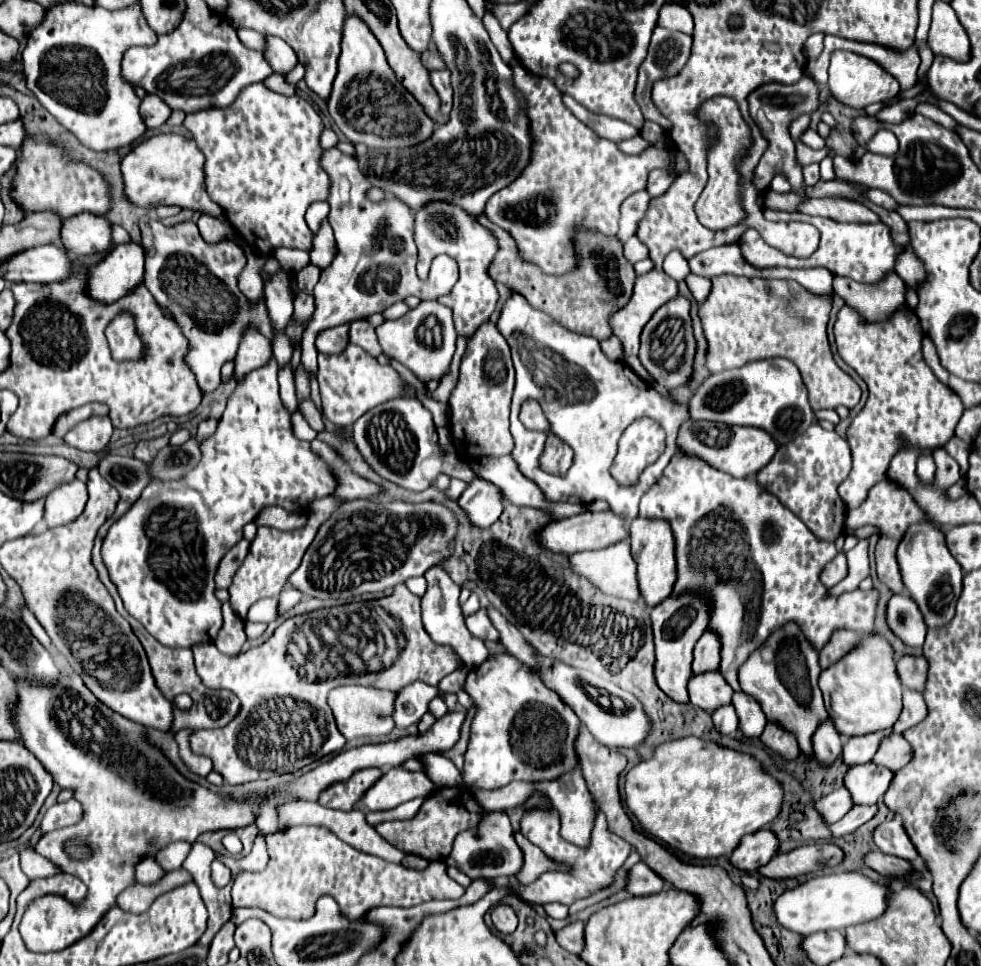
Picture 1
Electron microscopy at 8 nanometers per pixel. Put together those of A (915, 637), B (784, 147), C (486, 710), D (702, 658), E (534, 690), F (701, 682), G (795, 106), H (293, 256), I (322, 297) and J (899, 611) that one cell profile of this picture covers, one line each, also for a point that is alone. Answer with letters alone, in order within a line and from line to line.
A J
B G
C E
D
F
H
I

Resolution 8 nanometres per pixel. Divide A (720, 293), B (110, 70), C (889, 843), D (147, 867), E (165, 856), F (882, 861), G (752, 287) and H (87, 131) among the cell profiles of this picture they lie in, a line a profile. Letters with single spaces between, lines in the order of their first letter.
A G
B H
C
D
E
F

